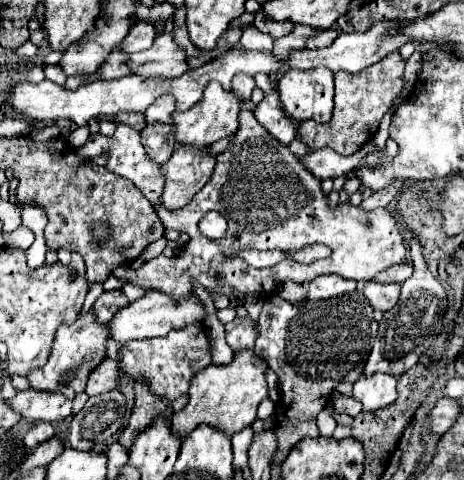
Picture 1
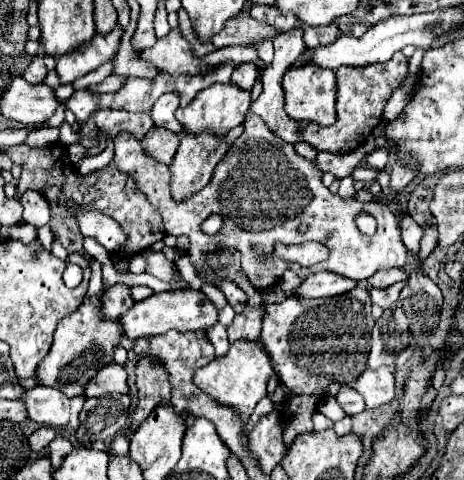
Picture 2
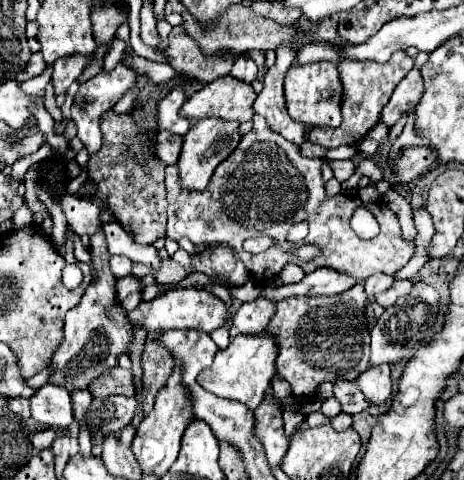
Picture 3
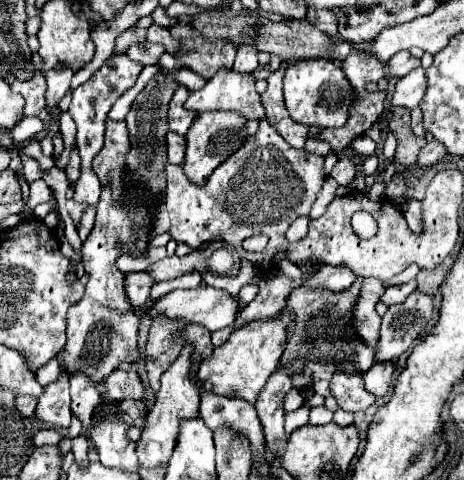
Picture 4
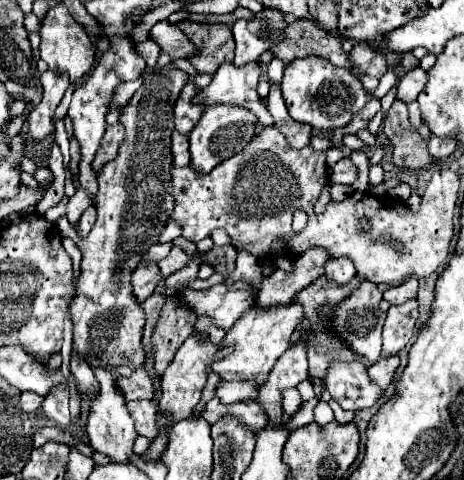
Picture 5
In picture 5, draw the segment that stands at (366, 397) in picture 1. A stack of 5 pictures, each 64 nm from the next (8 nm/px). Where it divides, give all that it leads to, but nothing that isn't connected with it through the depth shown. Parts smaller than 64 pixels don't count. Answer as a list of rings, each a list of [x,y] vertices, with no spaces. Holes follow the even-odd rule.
[[[390,356],[390,358],[380,358],[380,360],[376,360],[376,362],[368,368],[370,380],[372,380],[378,388],[386,390],[386,388],[390,386],[390,382],[394,380],[394,374],[396,374],[398,366],[400,366],[398,356],[394,356],[394,358]]]

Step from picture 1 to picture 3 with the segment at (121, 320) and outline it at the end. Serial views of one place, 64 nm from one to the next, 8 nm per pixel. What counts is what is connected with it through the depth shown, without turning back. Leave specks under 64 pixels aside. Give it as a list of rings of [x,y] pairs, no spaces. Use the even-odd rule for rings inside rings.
[[[176,288],[176,290],[170,290],[170,292],[158,294],[150,302],[138,304],[136,310],[132,310],[128,314],[128,322],[132,324],[134,330],[142,328],[146,332],[166,332],[166,330],[172,330],[172,328],[176,328],[176,330],[194,328],[194,330],[212,332],[212,330],[216,330],[224,324],[226,312],[228,312],[228,308],[224,306],[224,302],[204,288]]]

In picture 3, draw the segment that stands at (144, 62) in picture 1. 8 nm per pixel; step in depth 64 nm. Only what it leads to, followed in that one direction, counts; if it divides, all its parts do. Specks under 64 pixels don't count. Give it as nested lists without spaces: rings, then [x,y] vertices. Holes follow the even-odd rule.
[[[174,26],[168,40],[170,40],[168,46],[158,52],[168,58],[168,64],[176,72],[180,72],[188,78],[196,78],[206,84],[220,78],[220,76],[230,74],[234,58],[232,56],[222,58],[222,54],[218,54],[218,52],[212,56],[202,56],[200,48],[196,48],[196,42],[192,42],[184,34],[182,26]]]

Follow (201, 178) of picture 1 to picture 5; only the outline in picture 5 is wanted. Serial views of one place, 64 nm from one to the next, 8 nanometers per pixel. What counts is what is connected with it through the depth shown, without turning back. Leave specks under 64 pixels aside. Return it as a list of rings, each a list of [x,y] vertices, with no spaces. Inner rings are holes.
[[[220,104],[220,108],[206,108],[200,122],[190,132],[190,168],[200,174],[212,172],[214,166],[238,154],[252,140],[254,124],[256,118],[244,108],[224,108],[224,104]]]

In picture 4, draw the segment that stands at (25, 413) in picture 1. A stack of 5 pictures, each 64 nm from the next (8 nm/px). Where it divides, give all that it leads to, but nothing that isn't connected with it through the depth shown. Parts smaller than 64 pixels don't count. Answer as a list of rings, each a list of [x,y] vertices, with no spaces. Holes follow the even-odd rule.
[[[63,372],[56,382],[44,386],[44,392],[36,404],[36,418],[40,418],[42,422],[46,422],[50,426],[68,428],[70,420],[72,420],[68,396],[70,396],[68,374]]]

